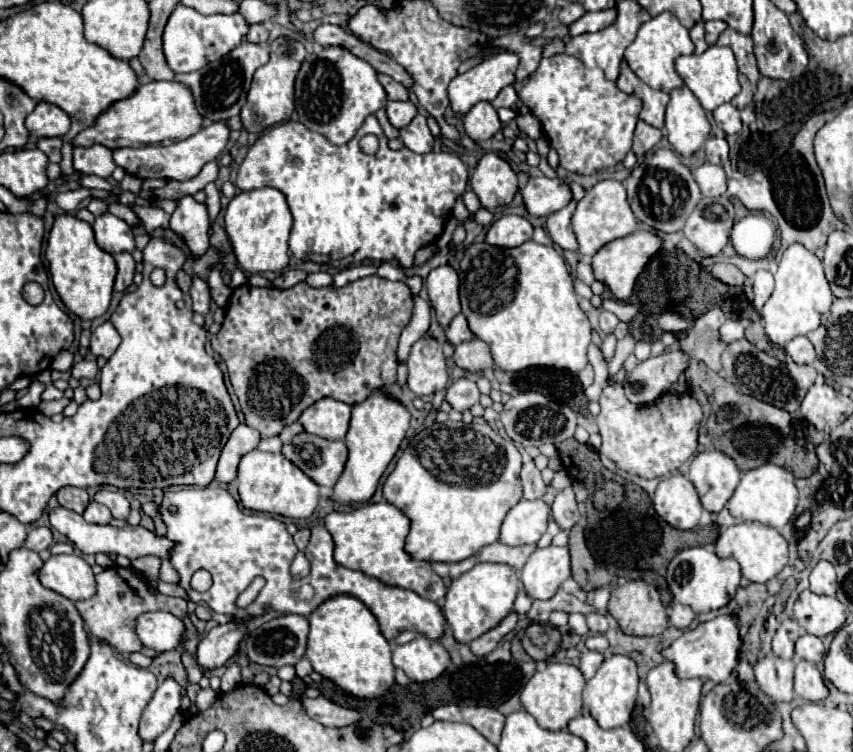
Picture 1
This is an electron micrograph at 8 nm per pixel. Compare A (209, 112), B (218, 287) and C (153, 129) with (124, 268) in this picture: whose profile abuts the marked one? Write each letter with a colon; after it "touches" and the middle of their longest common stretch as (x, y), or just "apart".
A: apart
B: apart
C: apart

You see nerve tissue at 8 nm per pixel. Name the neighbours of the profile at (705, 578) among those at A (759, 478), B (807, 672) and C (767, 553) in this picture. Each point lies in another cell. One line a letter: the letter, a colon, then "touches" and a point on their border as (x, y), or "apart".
A: apart
B: apart
C: touches (732, 559)

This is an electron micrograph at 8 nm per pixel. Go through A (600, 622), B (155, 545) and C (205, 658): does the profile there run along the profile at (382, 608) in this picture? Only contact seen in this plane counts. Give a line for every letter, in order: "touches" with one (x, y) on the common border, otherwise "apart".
A: apart
B: touches (172, 546)
C: touches (239, 620)

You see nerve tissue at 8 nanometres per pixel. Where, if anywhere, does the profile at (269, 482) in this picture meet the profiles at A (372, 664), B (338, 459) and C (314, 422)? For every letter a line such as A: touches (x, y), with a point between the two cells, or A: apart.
A: apart
B: touches (301, 471)
C: apart

